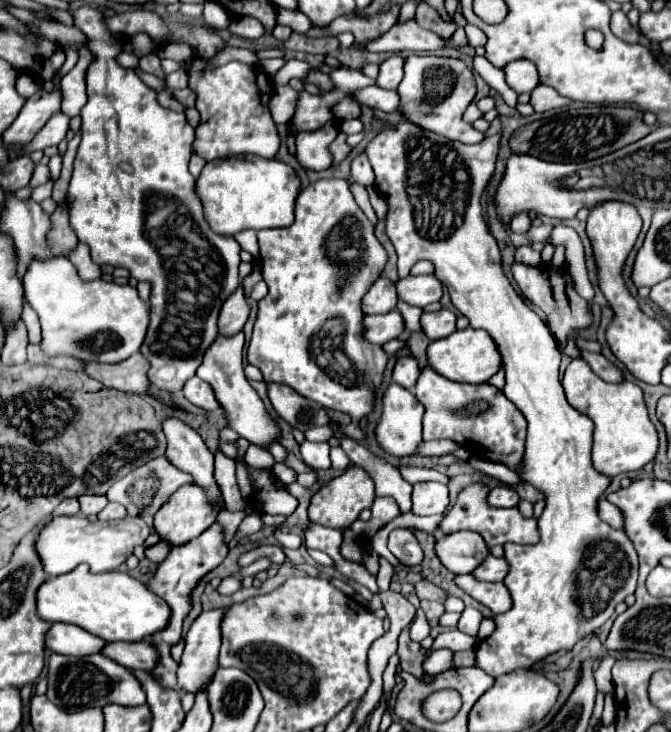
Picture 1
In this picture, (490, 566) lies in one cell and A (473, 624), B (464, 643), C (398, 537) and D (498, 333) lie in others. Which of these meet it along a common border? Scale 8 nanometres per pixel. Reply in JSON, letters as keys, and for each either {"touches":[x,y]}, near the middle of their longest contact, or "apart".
{"A":"apart","B":"apart","C":"apart","D":{"touches":[507,568]}}

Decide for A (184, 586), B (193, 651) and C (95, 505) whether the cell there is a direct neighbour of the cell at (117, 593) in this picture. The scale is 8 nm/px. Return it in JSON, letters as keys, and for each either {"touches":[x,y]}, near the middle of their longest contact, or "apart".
{"A":{"touches":[167,605]},"B":"apart","C":"apart"}

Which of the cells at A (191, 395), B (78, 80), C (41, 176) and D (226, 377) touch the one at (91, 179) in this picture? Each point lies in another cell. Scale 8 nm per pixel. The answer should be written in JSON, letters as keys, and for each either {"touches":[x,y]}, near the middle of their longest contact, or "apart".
{"A":{"touches":[186,381]},"B":{"touches":[85,77]},"C":"apart","D":{"touches":[204,353]}}

